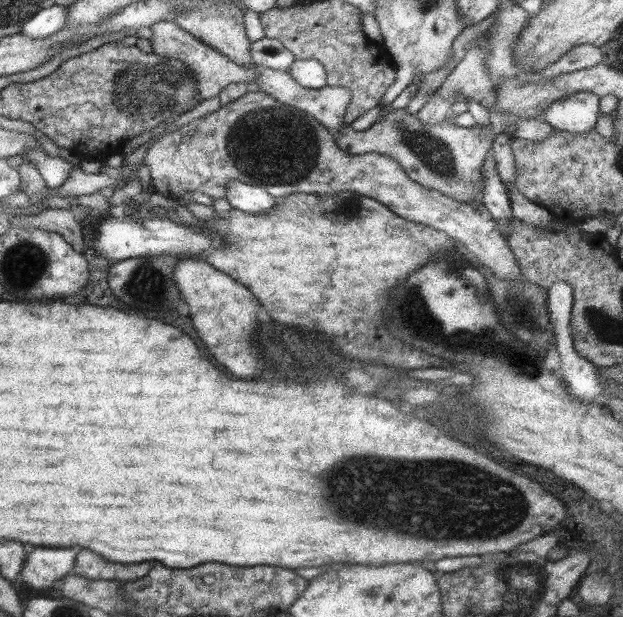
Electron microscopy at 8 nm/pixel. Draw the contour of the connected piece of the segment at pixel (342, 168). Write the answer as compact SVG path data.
M253 89L217 111L207 113L189 124L182 125L177 131L165 134L147 150L145 159L140 161L139 165L149 168L150 186L155 189L154 193L174 200L183 197L187 192L205 194L213 200L225 199L229 182L235 180L263 187L271 197L277 199L297 193L318 196L335 195L344 191L359 193L379 201L405 220L444 232L461 245L478 265L487 268L495 277L515 283L525 281L516 254L509 248L508 242L498 229L499 223L481 201L473 204L461 203L432 188L425 188L413 181L397 160L389 155L377 151L360 155L344 152L337 144L333 132L329 132L313 115L297 108L295 104L288 105L278 101L261 90Z

